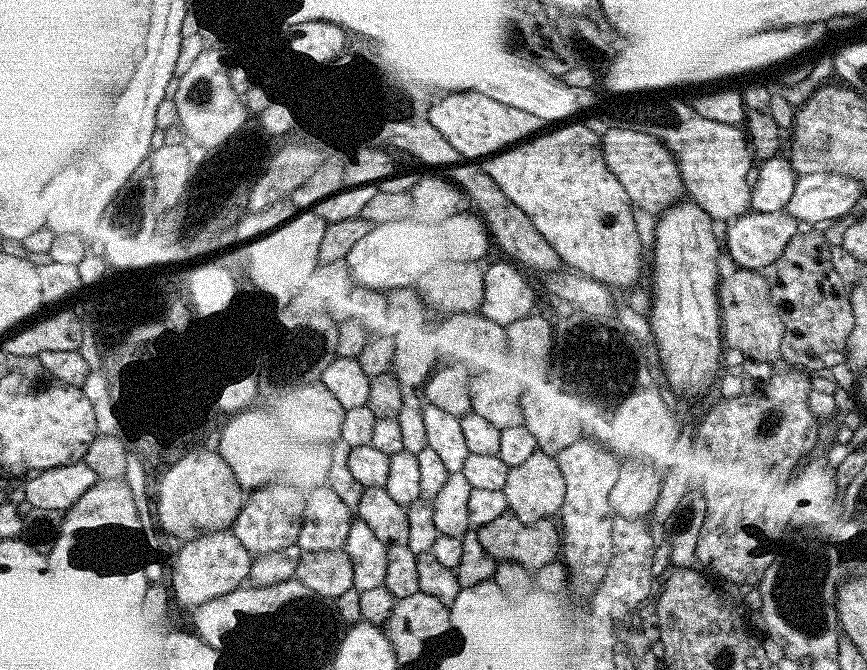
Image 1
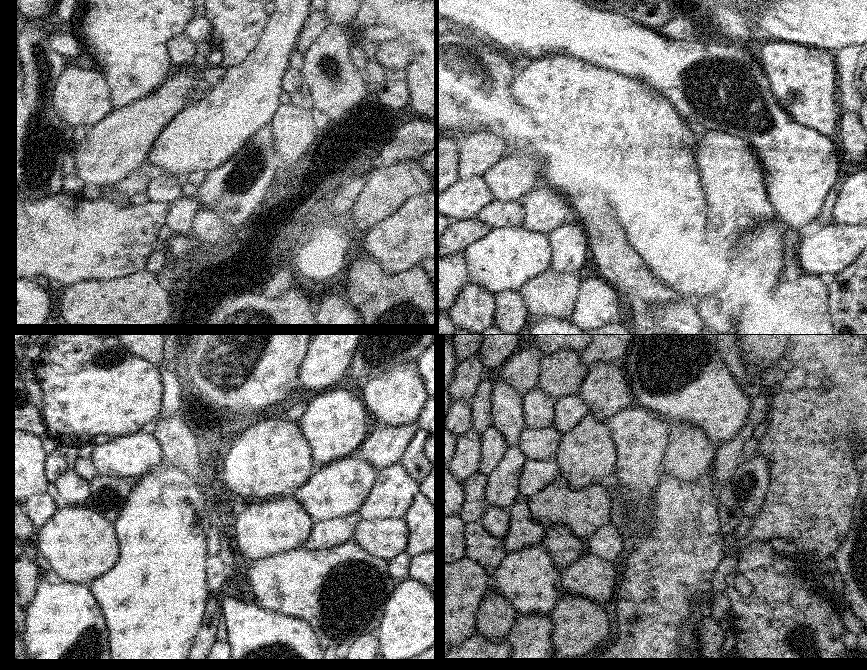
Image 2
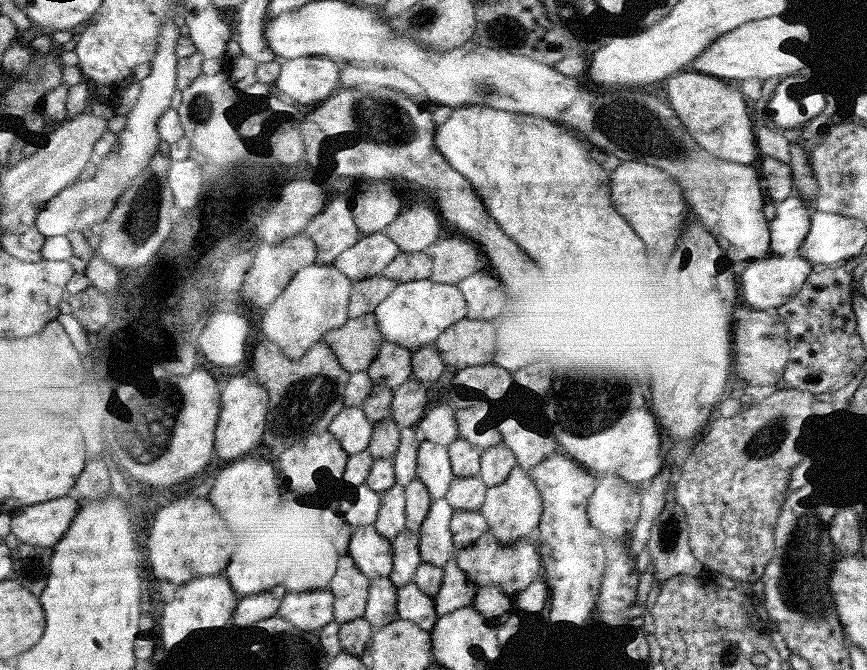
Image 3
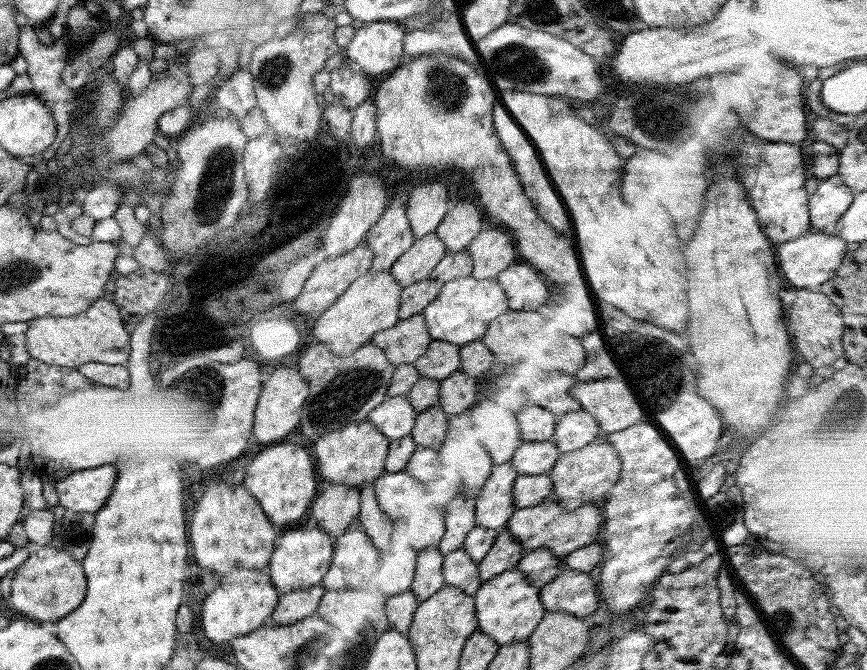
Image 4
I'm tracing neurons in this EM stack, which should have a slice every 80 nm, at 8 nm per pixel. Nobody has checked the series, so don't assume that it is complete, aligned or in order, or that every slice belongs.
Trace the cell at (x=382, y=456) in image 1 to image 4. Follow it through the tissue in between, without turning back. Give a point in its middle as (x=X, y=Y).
(x=398, y=495)

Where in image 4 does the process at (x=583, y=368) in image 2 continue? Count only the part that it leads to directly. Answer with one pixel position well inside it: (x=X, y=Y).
(x=548, y=390)

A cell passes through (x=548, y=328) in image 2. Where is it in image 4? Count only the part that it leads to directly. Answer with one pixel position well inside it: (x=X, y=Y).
(x=557, y=350)

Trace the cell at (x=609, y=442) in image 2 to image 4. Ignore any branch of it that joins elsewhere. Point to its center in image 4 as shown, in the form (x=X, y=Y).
(x=587, y=473)

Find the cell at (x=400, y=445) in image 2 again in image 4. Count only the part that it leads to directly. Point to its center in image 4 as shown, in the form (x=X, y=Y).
(x=338, y=508)

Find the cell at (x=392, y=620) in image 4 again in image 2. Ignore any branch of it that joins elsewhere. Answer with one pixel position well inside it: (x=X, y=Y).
(x=424, y=568)

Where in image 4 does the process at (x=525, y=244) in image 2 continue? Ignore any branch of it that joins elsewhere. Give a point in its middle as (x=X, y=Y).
(x=462, y=313)

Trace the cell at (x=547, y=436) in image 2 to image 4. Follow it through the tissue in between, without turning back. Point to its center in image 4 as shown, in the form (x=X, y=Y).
(x=535, y=458)

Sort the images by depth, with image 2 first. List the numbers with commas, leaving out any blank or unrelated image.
2, 1, 3, 4

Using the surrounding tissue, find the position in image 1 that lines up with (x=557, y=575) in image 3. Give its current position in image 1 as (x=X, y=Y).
(x=571, y=563)

